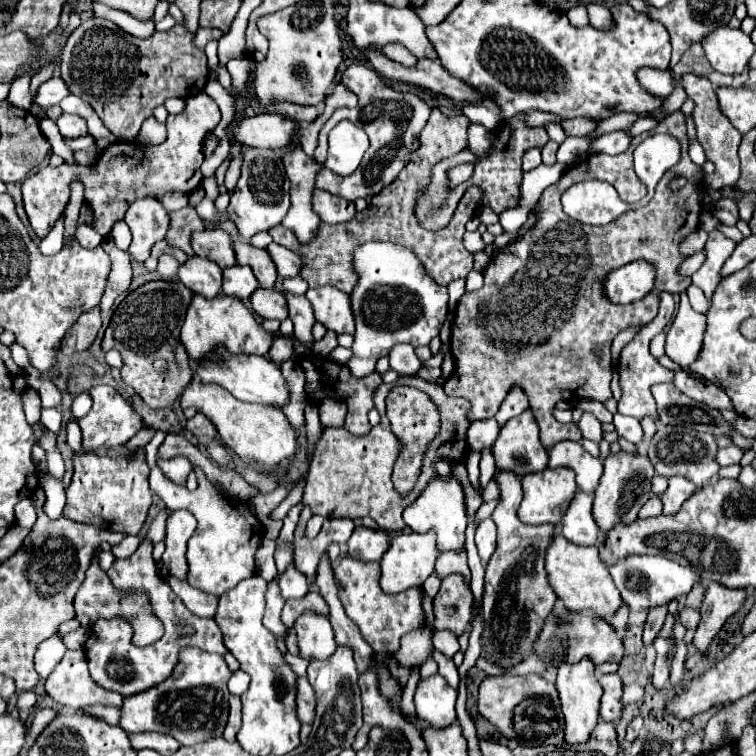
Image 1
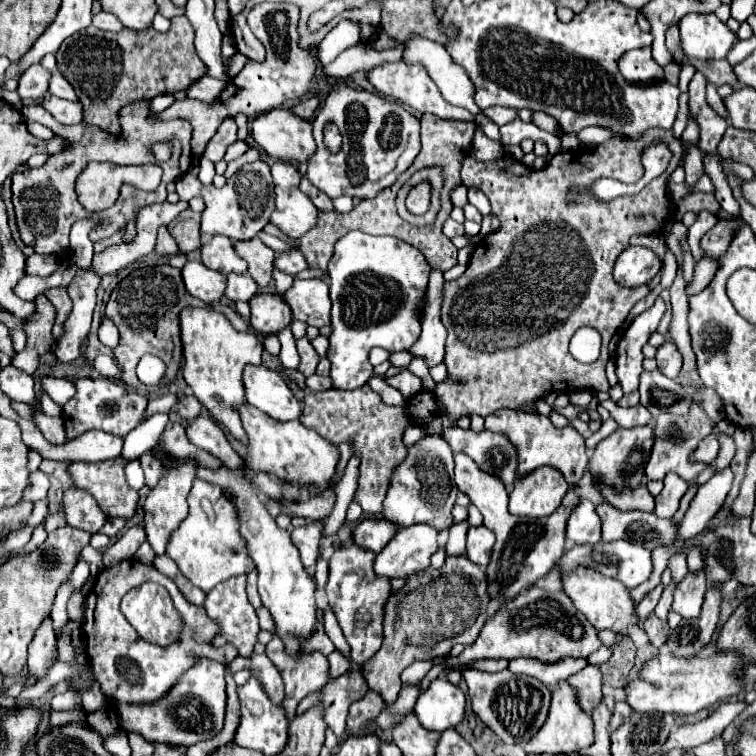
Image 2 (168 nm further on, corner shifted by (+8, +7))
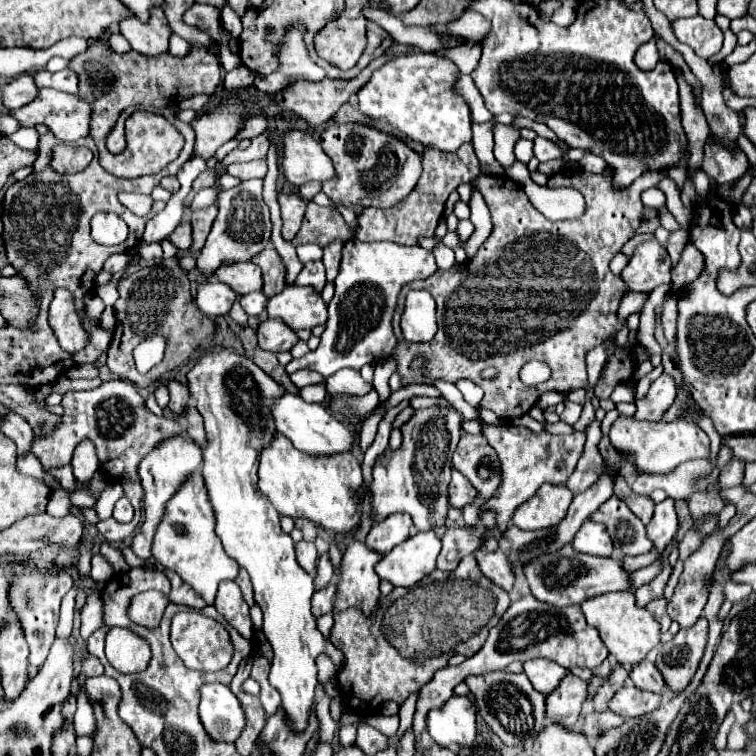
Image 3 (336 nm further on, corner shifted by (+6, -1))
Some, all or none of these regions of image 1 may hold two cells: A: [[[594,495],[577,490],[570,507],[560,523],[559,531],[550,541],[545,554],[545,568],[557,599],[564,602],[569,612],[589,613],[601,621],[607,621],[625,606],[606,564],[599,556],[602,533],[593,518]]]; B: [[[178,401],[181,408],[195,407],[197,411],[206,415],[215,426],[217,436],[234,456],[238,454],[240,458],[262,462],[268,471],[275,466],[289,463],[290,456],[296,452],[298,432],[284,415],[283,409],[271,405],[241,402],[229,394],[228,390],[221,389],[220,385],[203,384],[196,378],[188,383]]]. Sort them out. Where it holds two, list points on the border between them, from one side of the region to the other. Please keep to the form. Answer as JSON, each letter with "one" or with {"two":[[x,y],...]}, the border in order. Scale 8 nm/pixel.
{"A":{"two":[[559,530],[569,541],[578,545],[597,545]]},"B":"one"}

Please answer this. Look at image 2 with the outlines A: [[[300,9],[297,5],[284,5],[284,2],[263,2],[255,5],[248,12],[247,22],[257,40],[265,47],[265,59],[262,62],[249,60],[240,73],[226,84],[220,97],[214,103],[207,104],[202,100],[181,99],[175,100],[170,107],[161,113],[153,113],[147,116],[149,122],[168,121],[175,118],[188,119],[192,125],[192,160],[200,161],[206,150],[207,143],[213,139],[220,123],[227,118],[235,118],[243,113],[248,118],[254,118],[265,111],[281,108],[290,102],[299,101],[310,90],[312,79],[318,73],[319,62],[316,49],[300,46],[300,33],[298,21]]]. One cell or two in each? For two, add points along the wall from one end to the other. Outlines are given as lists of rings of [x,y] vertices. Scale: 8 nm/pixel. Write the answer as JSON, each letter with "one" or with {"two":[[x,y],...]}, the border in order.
{"A":"one"}

